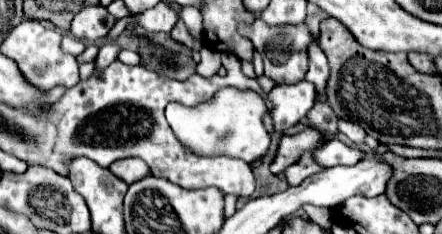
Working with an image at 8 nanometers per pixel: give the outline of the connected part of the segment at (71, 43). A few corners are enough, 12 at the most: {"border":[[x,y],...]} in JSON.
{"border":[[64,35],[62,49],[74,57],[84,51],[84,41]]}

